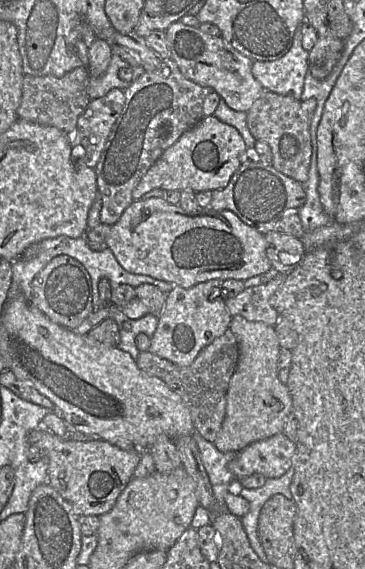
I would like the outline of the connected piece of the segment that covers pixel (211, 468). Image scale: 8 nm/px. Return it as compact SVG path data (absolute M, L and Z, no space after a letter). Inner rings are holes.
M194 429L192 436L197 443L210 483L212 485L234 483L235 488L235 478L228 469L228 463L236 457L238 452L220 452L196 429Z

